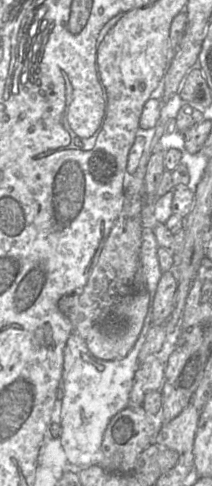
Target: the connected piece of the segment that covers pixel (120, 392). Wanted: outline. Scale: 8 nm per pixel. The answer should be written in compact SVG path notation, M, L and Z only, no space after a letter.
M150 299L150 307L144 321L141 333L126 357L121 360L105 361L93 356L84 338L76 333L72 333L64 348L63 371L62 371L62 390L61 400L61 420L60 425L62 434L60 442L67 456L67 460L73 469L80 469L92 465L100 465L102 462L102 448L104 432L111 418L118 412L130 405L130 392L133 385L134 375L139 366L138 354L146 340L147 333L153 325L153 314Z

